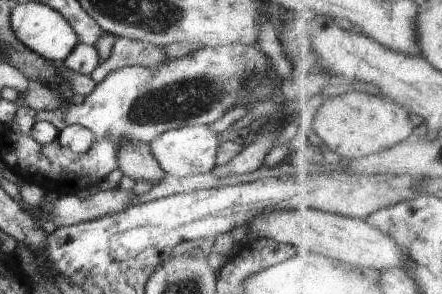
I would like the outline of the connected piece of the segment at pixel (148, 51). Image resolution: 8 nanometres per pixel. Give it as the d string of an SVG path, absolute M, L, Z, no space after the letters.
M119 37L113 44L111 56L105 62L101 62L89 76L97 84L102 82L109 72L119 68L134 65L156 68L159 64L167 63L171 59L173 58L165 53L163 47Z

